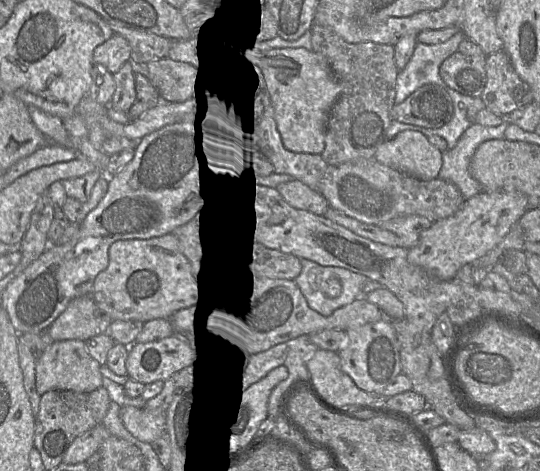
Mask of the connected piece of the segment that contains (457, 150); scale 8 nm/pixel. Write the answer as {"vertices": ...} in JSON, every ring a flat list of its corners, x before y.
{"vertices":[[505,119,494,127,473,122,462,134,457,144,442,153,442,166,438,178,455,184,464,200,482,191,482,185,470,173,470,162,478,146,491,139,504,139,509,126]]}

